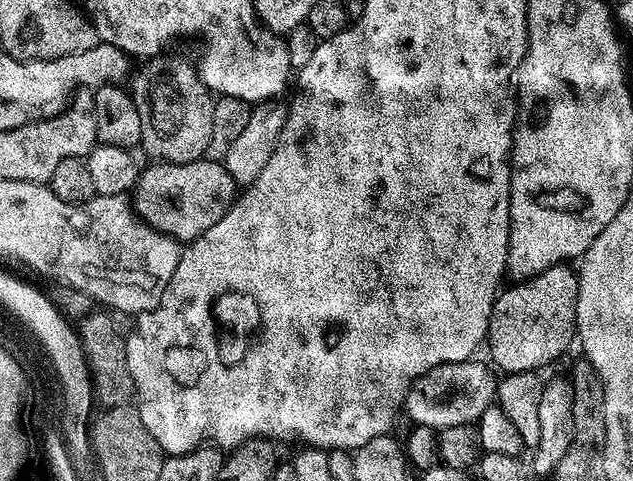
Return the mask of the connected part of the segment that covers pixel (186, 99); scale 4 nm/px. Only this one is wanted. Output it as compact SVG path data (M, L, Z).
M163 51L147 60L146 65L138 74L135 72L134 89L132 96L136 103L136 111L140 111L140 135L142 136L141 148L146 148L146 153L155 162L171 161L172 163L188 163L197 161L209 145L212 145L214 132L212 131L212 111L215 98L211 90L202 82L195 62L181 57L178 53Z

